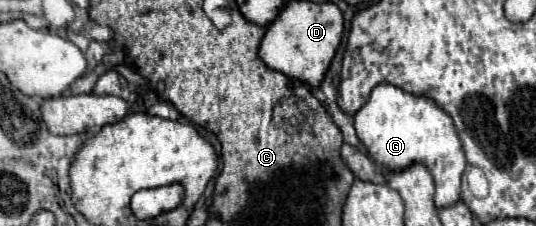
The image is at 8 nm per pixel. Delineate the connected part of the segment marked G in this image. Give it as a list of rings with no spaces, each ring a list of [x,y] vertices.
[[[381,83],[371,91],[369,101],[355,113],[355,129],[369,157],[391,171],[401,171],[411,163],[423,163],[435,179],[435,207],[447,207],[459,201],[461,175],[465,171],[465,151],[457,129],[447,111],[427,95],[407,93],[401,87]]]

